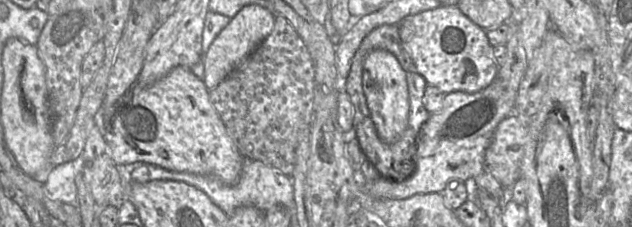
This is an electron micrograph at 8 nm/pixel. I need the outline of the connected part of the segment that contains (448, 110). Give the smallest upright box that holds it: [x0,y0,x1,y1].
[364,76,516,199]

